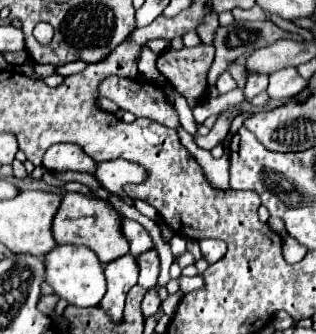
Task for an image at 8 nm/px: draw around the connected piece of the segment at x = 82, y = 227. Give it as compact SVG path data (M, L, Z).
M66 193L62 197L60 209L54 217L54 239L58 245L86 245L90 247L98 259L106 265L128 253L128 241L122 235L122 217L114 207L104 199L94 199L82 193Z

